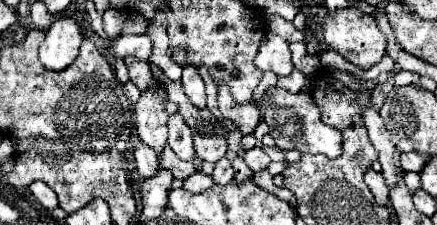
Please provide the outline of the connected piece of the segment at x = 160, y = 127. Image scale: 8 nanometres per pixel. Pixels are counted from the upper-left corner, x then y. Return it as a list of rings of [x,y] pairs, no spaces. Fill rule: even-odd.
[[[159,84],[157,92],[141,94],[139,102],[135,104],[139,138],[157,152],[167,142],[169,114],[165,112],[165,106],[167,106],[167,92],[165,92],[165,88],[161,84]]]

